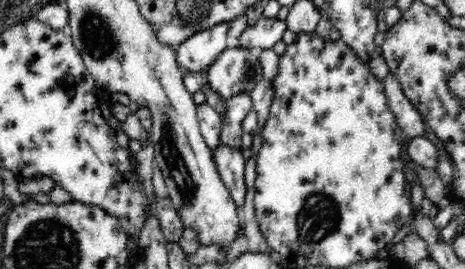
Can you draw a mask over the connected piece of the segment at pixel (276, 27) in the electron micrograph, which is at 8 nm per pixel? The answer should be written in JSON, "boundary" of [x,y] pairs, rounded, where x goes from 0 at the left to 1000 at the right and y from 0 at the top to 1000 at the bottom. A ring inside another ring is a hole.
{"boundary":[[[561,63],[544,97],[529,104],[514,138],[514,167],[559,182],[585,182],[598,152],[611,145],[619,115],[615,74]]]}

